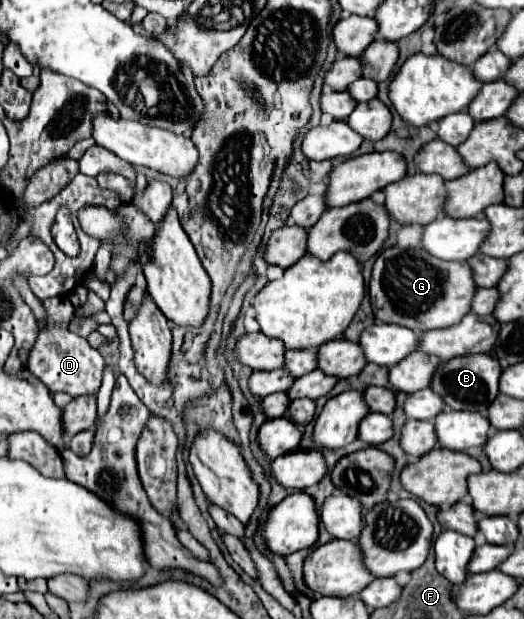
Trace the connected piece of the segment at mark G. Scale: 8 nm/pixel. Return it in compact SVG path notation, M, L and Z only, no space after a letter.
M398 245L384 249L372 269L370 299L376 321L396 323L416 333L430 329L452 327L470 313L478 285L472 279L472 269L462 261L444 261L428 255L422 247L400 249Z

